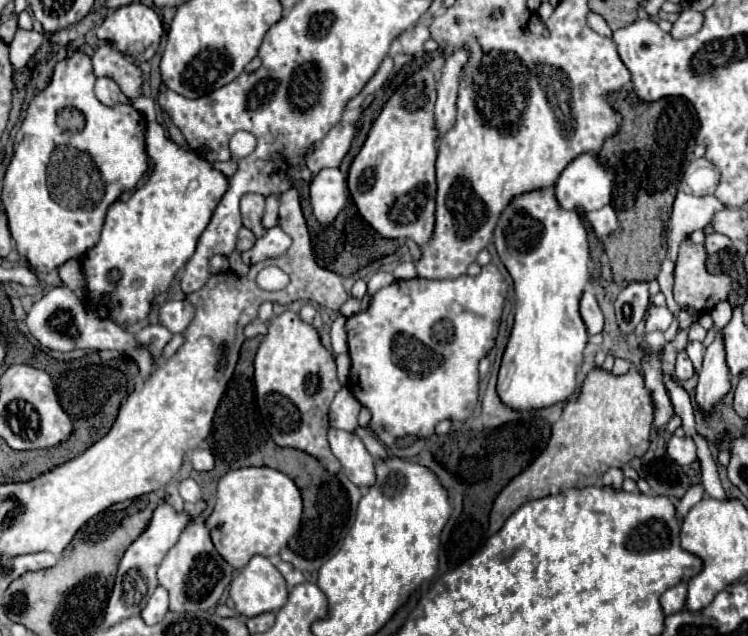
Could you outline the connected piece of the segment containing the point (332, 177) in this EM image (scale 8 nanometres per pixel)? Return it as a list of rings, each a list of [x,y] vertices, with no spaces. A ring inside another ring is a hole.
[[[323,168],[311,180],[313,214],[321,224],[331,224],[347,202],[347,176],[339,168]]]

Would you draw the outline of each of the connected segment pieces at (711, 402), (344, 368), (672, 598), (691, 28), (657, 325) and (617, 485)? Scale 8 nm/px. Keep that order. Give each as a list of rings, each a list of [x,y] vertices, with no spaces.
[[[717,334],[715,342],[705,350],[703,370],[699,372],[697,384],[697,404],[703,410],[711,410],[731,388],[729,368],[725,364],[725,352],[721,336]]]
[[[341,354],[335,358],[337,364],[337,375],[340,382],[347,382],[350,374],[351,360],[347,354]]]
[[[677,584],[673,588],[669,588],[663,596],[661,596],[661,608],[665,616],[671,616],[673,612],[683,610],[685,606],[685,596],[687,596],[687,584]]]
[[[685,10],[679,14],[677,22],[673,24],[673,30],[671,30],[671,36],[673,38],[685,38],[685,36],[691,36],[691,34],[697,34],[703,26],[703,20],[705,20],[705,14],[703,12],[697,12],[697,10]]]
[[[653,304],[649,306],[647,320],[645,320],[645,330],[647,332],[653,332],[653,330],[665,332],[671,322],[673,322],[673,312],[667,306],[653,306]]]
[[[609,468],[601,478],[601,486],[609,486],[615,492],[621,490],[621,484],[623,484],[623,470],[619,468]]]

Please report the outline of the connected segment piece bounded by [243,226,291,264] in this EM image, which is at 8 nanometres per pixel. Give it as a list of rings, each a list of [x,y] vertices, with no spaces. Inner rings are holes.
[[[273,226],[271,230],[267,230],[267,234],[263,238],[259,238],[255,242],[255,246],[251,250],[243,252],[243,262],[253,264],[253,262],[269,258],[269,256],[281,256],[281,252],[285,252],[289,246],[291,246],[291,236],[287,232],[283,232],[281,226]]]

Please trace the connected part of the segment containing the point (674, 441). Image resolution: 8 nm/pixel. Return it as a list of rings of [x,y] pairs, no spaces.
[[[671,436],[669,446],[667,446],[667,454],[677,460],[677,464],[691,464],[697,460],[697,450],[695,450],[695,442],[689,436]]]

